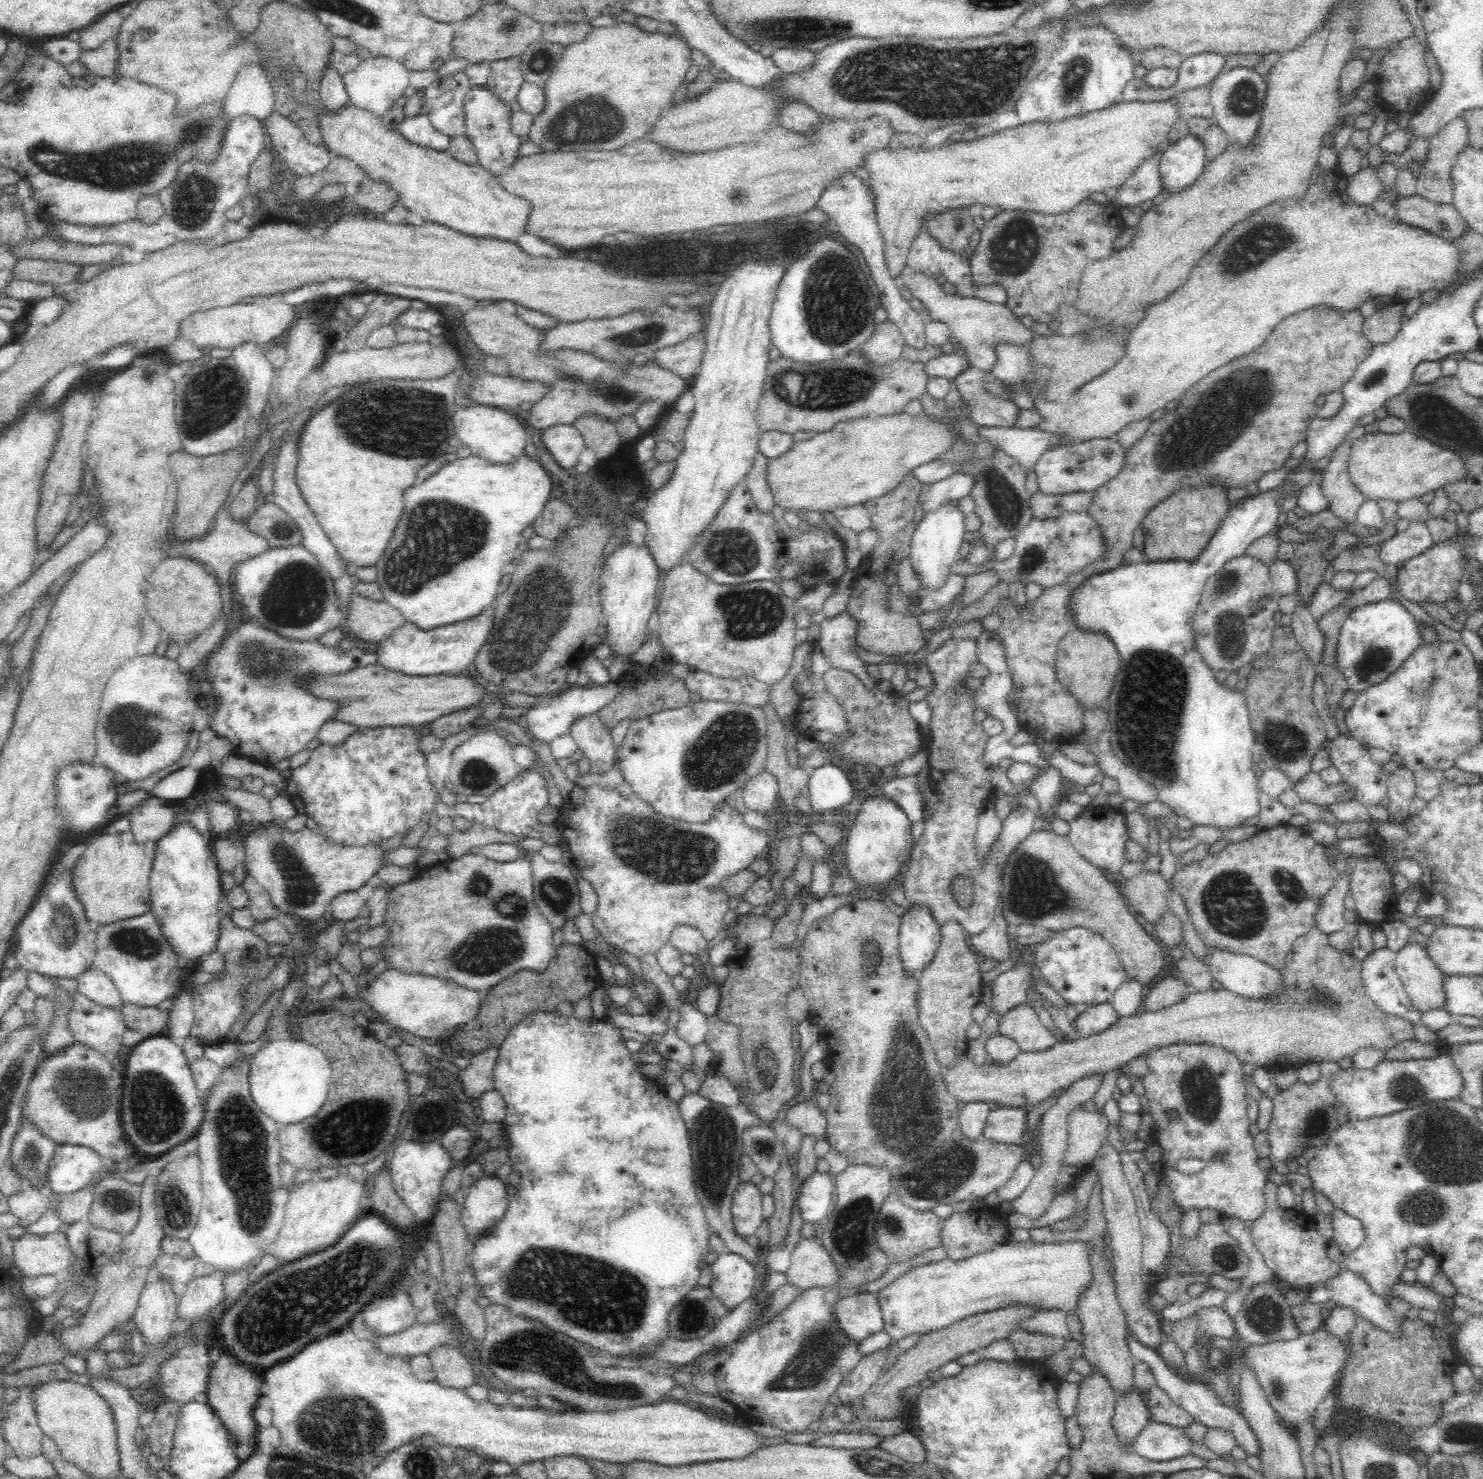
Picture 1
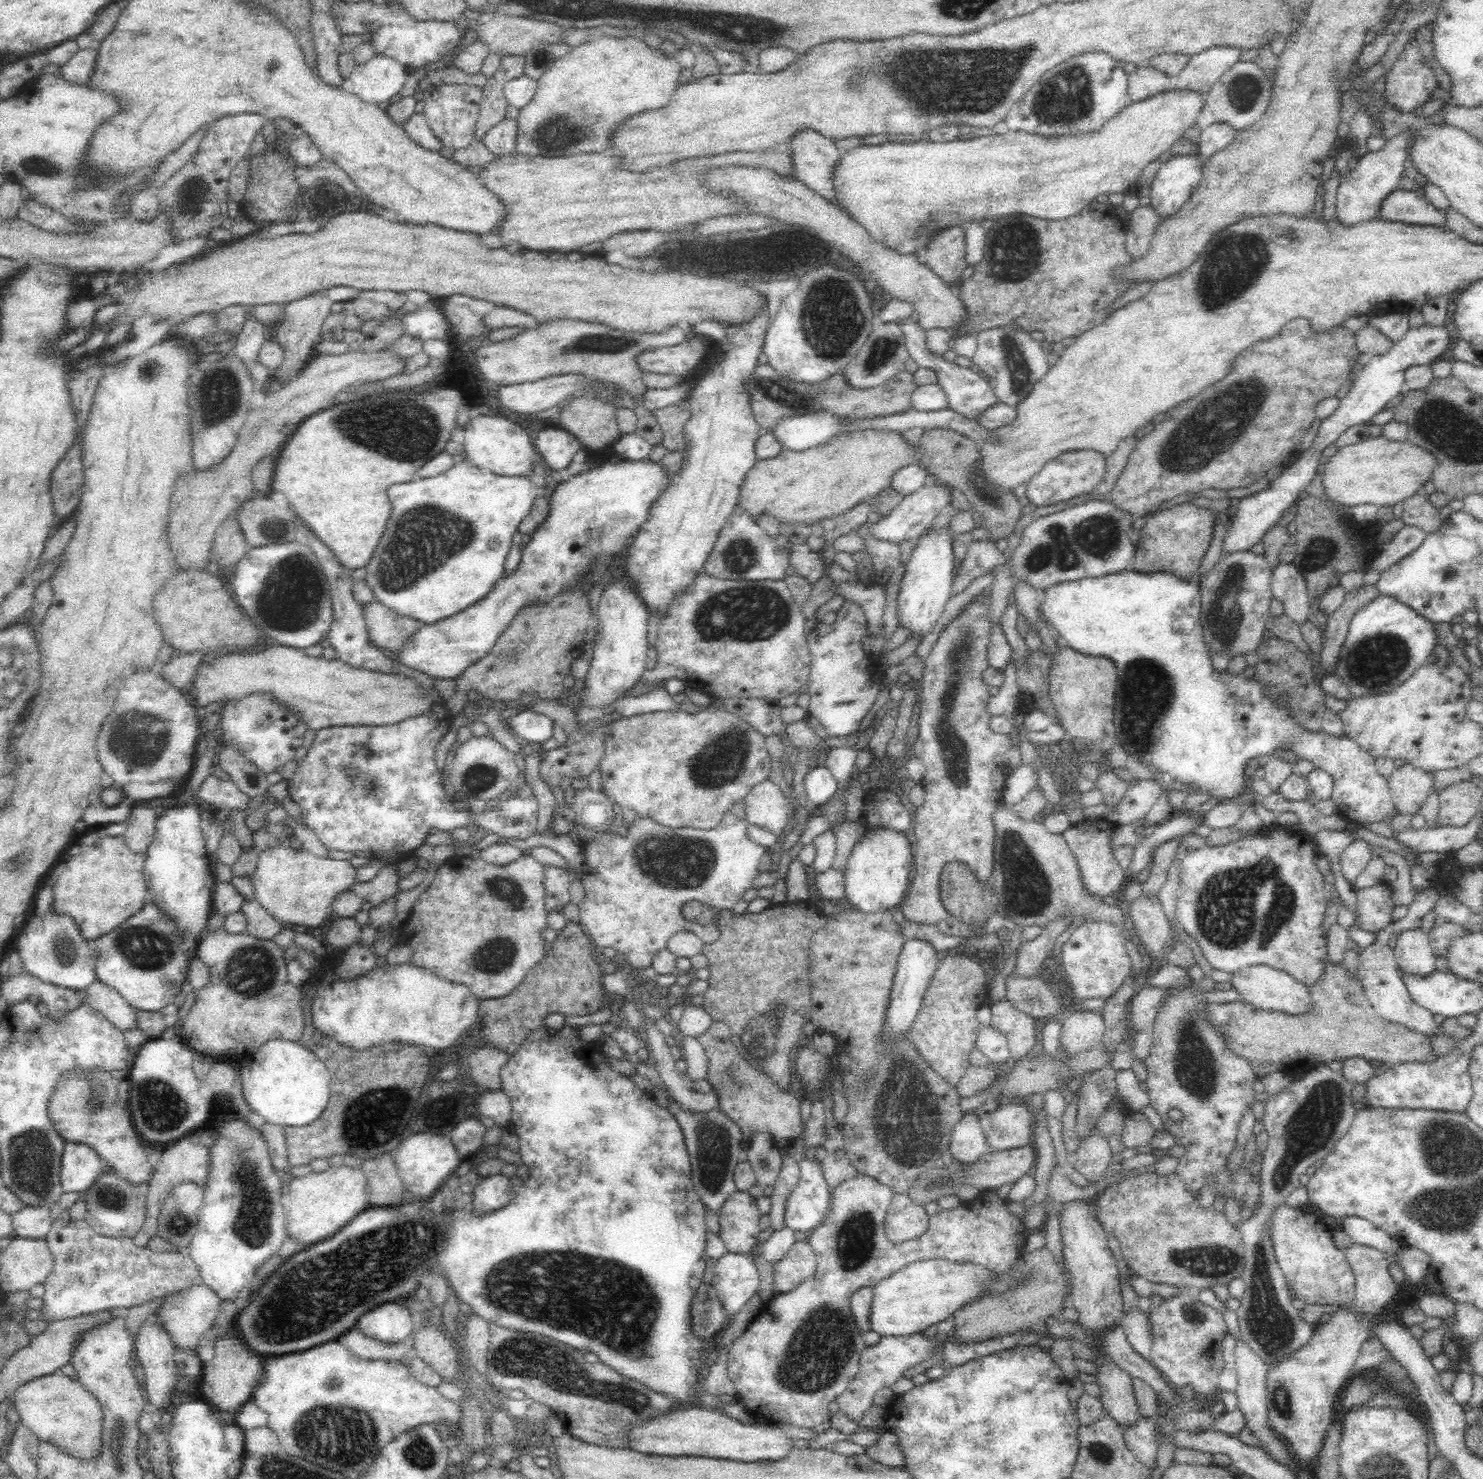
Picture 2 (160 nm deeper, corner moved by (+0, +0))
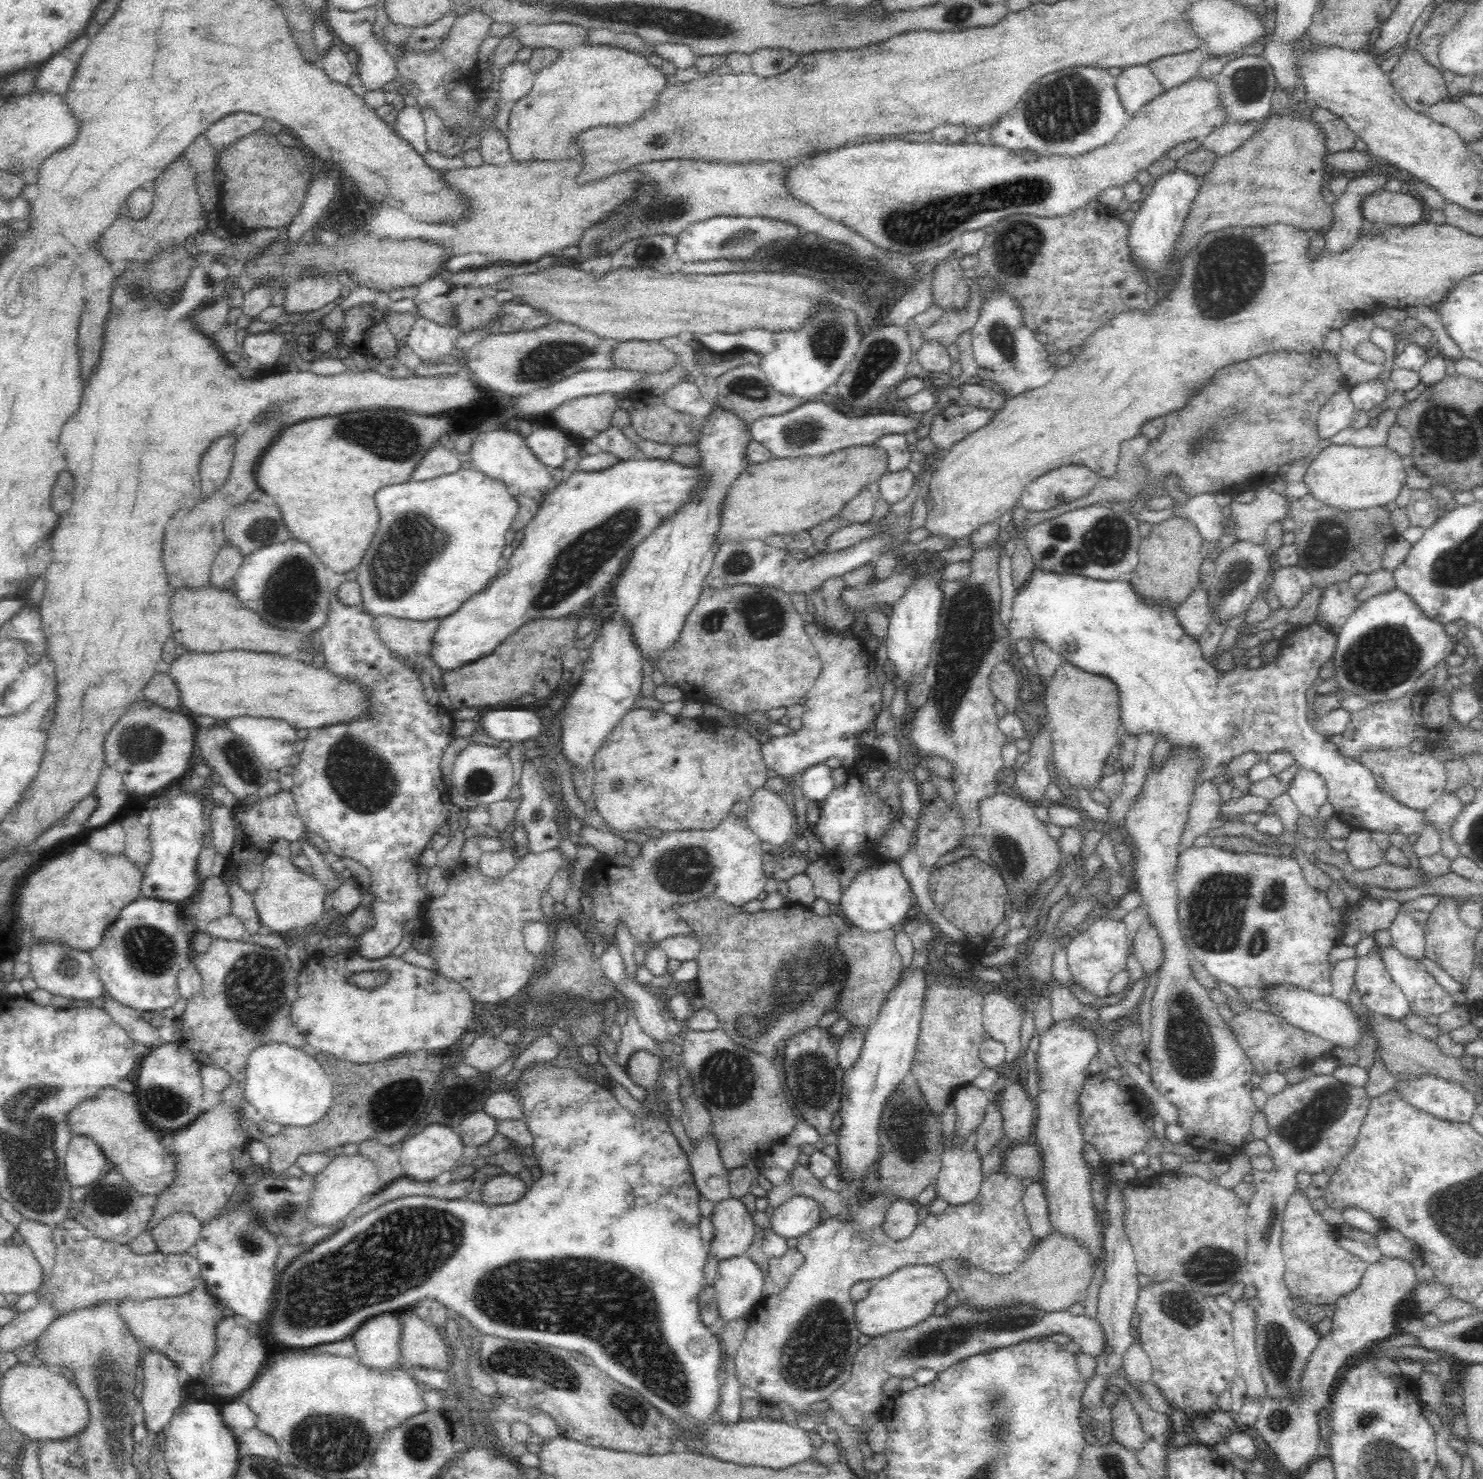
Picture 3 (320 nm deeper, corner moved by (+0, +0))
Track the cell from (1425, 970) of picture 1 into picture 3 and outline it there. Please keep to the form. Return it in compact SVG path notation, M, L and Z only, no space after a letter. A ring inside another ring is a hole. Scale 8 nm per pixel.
M1400 910L1389 932L1392 937L1391 946L1401 956L1414 961L1424 960L1425 933L1410 913L1404 914Z

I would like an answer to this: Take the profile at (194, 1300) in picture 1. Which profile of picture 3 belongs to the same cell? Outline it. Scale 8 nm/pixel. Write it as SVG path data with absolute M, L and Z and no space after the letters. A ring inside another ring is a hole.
M201 1287L176 1296L142 1302L126 1301L117 1306L120 1317L127 1322L132 1335L143 1348L160 1349L191 1378L200 1376L202 1365L209 1362L215 1351L215 1318L221 1306L212 1293Z

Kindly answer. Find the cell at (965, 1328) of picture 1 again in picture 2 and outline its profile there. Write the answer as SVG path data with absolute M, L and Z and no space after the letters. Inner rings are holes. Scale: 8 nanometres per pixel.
M1043 1247L1036 1252L1023 1252L1021 1257L1009 1269L1012 1273L1022 1271L1028 1282L1024 1286L1016 1286L1016 1289L1008 1290L1004 1294L988 1294L971 1305L957 1310L954 1316L954 1328L948 1333L949 1338L960 1346L975 1345L976 1342L991 1341L992 1338L1000 1338L1006 1334L1024 1334L1034 1332L1040 1336L1048 1335L1046 1327L1047 1319L1061 1308L1064 1295L1070 1294L1070 1276L1064 1277L1066 1269L1056 1261L1052 1252Z

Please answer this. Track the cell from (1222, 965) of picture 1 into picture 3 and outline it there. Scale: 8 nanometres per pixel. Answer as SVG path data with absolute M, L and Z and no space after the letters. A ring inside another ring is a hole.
M1286 982L1269 983L1268 986L1261 986L1261 989L1262 1001L1271 1008L1272 1012L1277 1012L1292 1026L1327 1038L1329 1042L1334 1042L1341 1048L1354 1049L1360 1045L1360 1030L1356 1024L1355 1015L1344 1002L1331 995L1318 995Z

